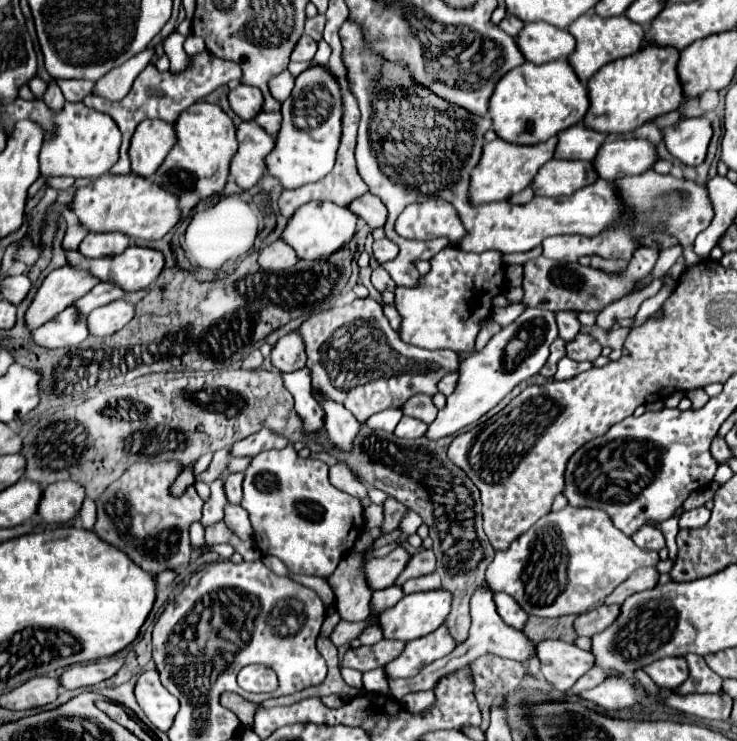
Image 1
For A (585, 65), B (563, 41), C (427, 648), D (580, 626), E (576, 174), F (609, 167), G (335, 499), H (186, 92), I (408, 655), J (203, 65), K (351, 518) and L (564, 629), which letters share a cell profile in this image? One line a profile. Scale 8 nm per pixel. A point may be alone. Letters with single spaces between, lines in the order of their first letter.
A
B
C I
D
E
F
G K
H J
L

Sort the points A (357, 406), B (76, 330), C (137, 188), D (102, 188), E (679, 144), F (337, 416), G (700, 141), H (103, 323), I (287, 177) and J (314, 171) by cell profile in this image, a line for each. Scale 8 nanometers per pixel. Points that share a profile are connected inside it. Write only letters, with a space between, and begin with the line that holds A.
A
B
C D
E G
F
H
I J

